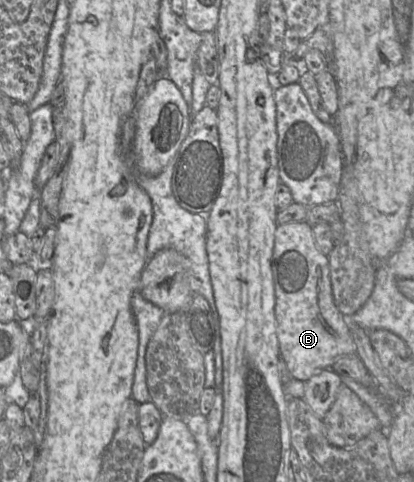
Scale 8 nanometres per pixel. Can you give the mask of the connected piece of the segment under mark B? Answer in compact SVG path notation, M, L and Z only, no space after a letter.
M303 221L276 227L271 270L280 356L292 378L306 382L313 375L331 369L338 357L356 353L356 346L350 333L350 323L334 303L328 257L317 247L312 226Z

